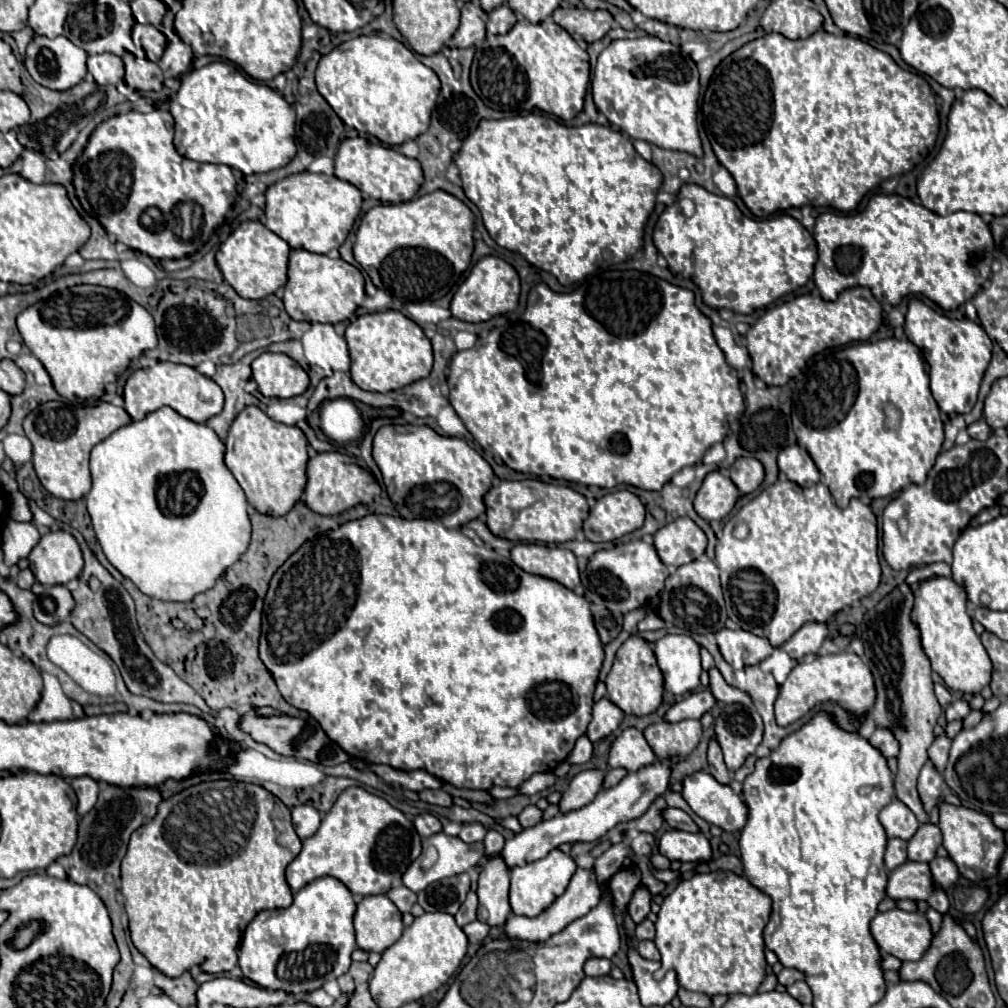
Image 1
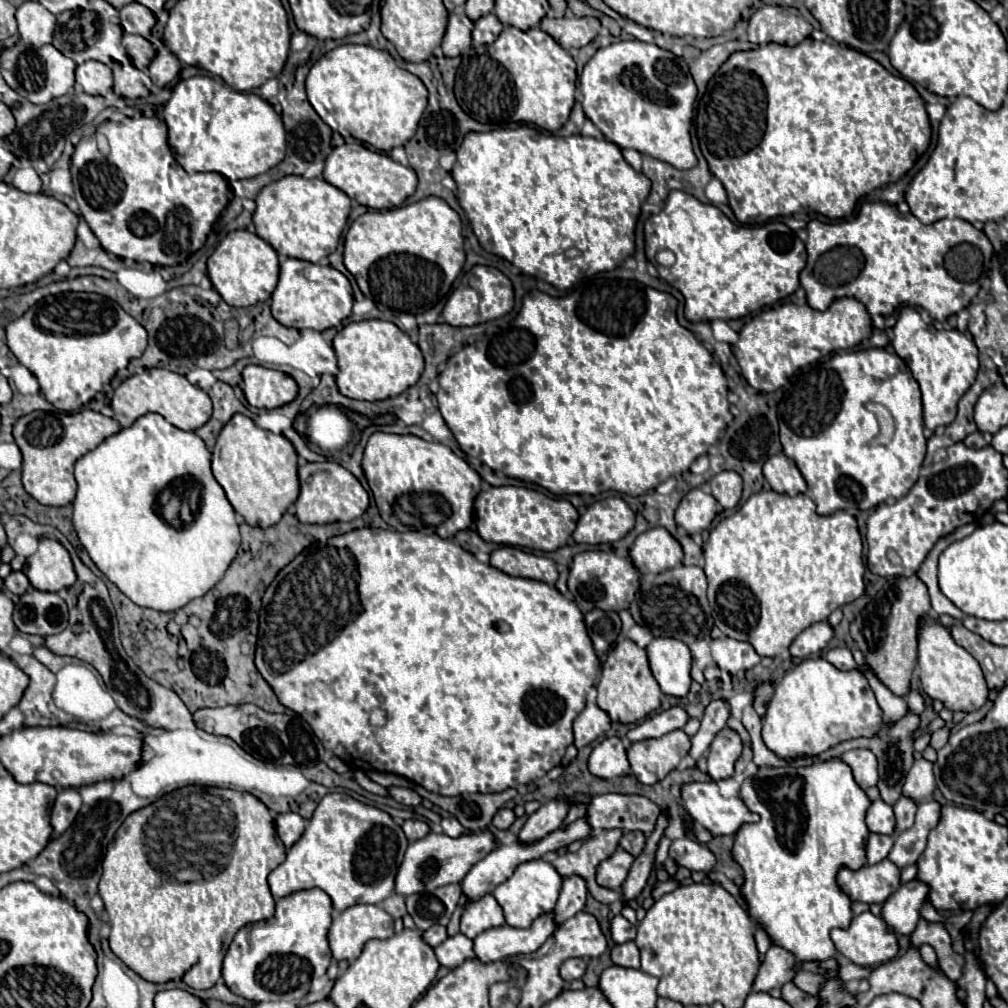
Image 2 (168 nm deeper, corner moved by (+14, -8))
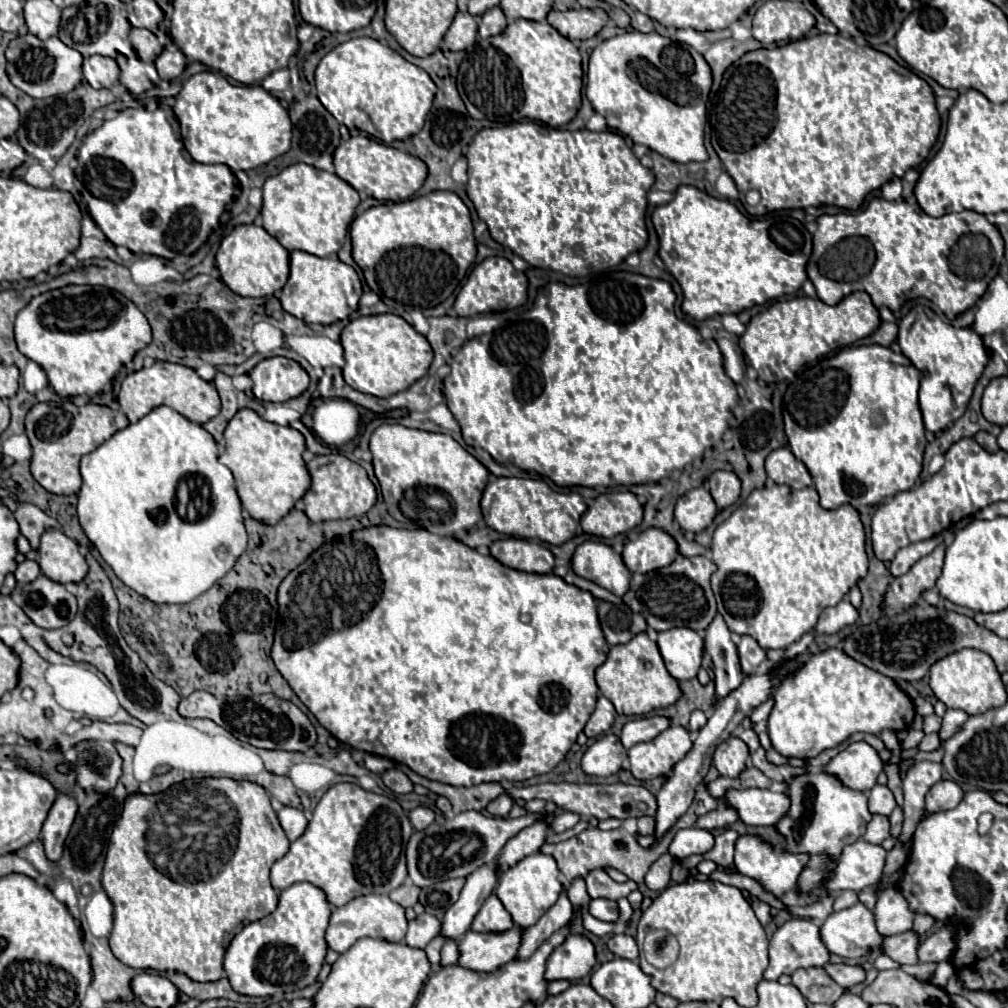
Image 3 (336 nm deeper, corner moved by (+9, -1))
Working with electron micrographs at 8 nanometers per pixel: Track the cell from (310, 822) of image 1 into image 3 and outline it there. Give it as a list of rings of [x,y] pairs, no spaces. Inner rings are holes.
[[[284,806],[278,812],[278,820],[280,820],[280,824],[282,824],[282,828],[284,828],[284,832],[286,832],[286,836],[288,836],[290,842],[296,840],[296,838],[300,838],[304,834],[306,826],[308,826],[308,820],[302,814],[302,810],[290,808],[290,806]]]

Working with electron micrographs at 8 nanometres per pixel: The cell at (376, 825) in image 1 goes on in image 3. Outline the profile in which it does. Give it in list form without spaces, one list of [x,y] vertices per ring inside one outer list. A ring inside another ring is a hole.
[[[350,782],[334,784],[326,790],[318,806],[314,808],[306,832],[290,844],[290,850],[284,858],[274,862],[270,870],[272,886],[280,892],[296,882],[310,882],[320,890],[324,890],[326,900],[332,906],[348,904],[354,896],[362,896],[362,894],[390,894],[394,888],[402,886],[404,880],[408,878],[406,844],[410,836],[412,836],[412,824],[396,800],[382,794],[368,792],[358,784],[350,784]]]

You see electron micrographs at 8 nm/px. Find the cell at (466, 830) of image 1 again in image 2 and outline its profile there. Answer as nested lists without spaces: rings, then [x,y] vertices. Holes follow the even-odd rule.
[[[445,817],[445,819],[441,821],[441,827],[443,827],[443,833],[449,835],[449,837],[453,837],[453,839],[473,833],[473,831],[469,831],[469,829],[465,829],[465,827],[455,819],[455,817]]]

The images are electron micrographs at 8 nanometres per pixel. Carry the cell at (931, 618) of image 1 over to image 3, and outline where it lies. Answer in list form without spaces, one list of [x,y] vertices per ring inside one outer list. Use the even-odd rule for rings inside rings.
[[[964,648],[960,652],[954,652],[940,662],[936,662],[930,668],[930,688],[938,700],[942,700],[948,708],[960,708],[968,716],[982,714],[986,710],[998,708],[1006,702],[1006,688],[1000,678],[1000,672],[996,670],[994,660],[984,654],[970,648]]]

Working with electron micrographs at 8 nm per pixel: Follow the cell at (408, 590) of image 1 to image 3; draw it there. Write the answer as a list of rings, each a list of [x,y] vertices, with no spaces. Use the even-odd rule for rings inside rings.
[[[370,526],[370,528],[364,528],[364,530],[352,532],[350,536],[342,536],[342,538],[334,538],[332,542],[326,542],[304,564],[300,564],[296,570],[292,570],[282,580],[280,590],[278,590],[278,604],[280,604],[280,624],[276,628],[276,638],[274,638],[274,646],[272,646],[272,660],[276,662],[276,668],[288,680],[288,684],[292,686],[296,696],[318,718],[318,722],[332,736],[336,736],[340,742],[346,742],[346,744],[350,744],[356,750],[362,750],[362,752],[368,752],[368,754],[376,754],[376,756],[384,756],[384,758],[390,758],[390,760],[398,762],[398,764],[406,764],[408,768],[412,768],[420,776],[426,776],[430,780],[438,780],[438,782],[444,782],[444,784],[450,784],[450,786],[474,786],[474,784],[480,784],[480,782],[504,782],[504,780],[508,780],[508,782],[522,782],[522,780],[528,780],[532,776],[550,772],[560,760],[564,760],[566,752],[572,748],[572,744],[576,742],[576,736],[584,730],[586,720],[590,718],[590,714],[596,708],[598,686],[596,686],[596,680],[594,680],[594,672],[606,660],[608,650],[610,650],[610,646],[608,646],[608,642],[604,638],[604,632],[600,628],[600,620],[598,620],[598,612],[596,612],[596,598],[590,592],[580,590],[578,586],[566,584],[560,576],[554,576],[554,574],[526,574],[526,572],[518,572],[518,570],[506,568],[504,564],[500,564],[492,556],[482,556],[474,548],[470,548],[470,546],[466,546],[466,544],[454,540],[454,538],[438,536],[438,534],[426,532],[424,528],[406,530],[406,528],[390,528],[390,526]],[[510,730],[514,730],[518,742],[510,744],[510,740],[508,740]]]

